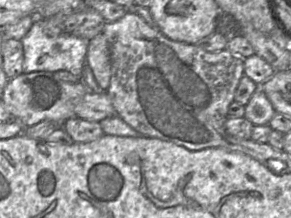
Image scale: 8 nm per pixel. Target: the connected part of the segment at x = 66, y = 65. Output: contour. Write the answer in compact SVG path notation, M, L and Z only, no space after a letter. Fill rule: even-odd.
M36 20L21 39L24 50L23 73L64 70L81 76L89 40L69 34L49 37L42 29L43 20Z

